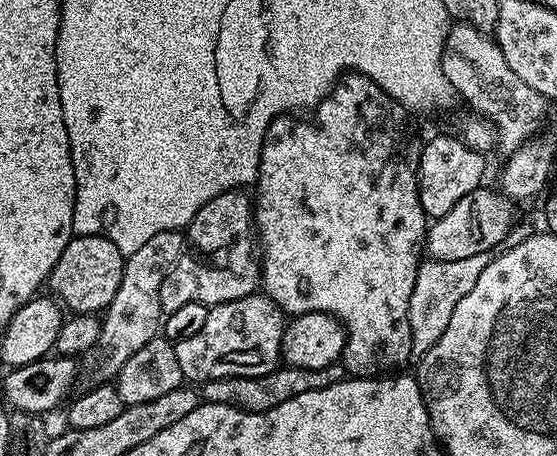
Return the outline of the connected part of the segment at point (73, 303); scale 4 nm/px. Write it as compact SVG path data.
M74 235L57 258L57 266L53 266L51 275L45 284L50 295L71 314L99 314L113 302L113 294L117 294L117 286L121 286L125 257L109 238L104 236Z

